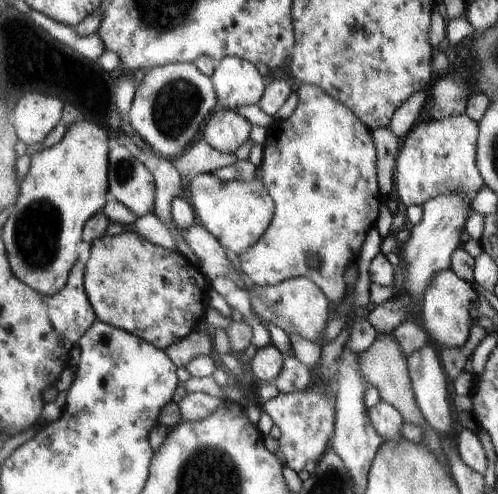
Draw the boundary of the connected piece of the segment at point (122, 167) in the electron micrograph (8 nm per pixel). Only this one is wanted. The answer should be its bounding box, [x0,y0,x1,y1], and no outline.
[108,142,156,217]

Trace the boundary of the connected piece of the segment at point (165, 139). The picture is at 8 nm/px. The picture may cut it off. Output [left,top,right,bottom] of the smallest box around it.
[125,63,217,161]

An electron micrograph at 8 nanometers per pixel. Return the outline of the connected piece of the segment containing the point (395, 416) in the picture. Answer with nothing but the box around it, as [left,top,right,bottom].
[369,400,404,444]

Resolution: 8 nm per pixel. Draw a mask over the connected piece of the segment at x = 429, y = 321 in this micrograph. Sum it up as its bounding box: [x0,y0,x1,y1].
[419,269,479,348]

